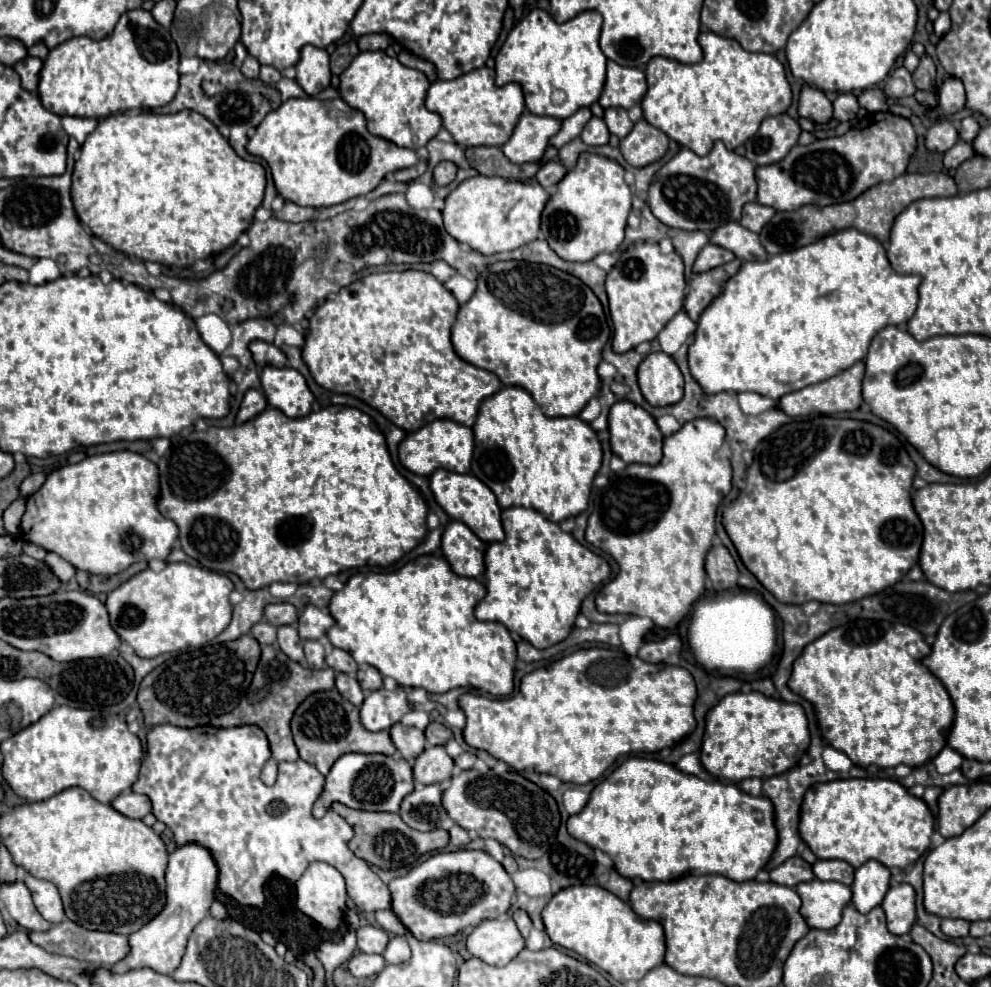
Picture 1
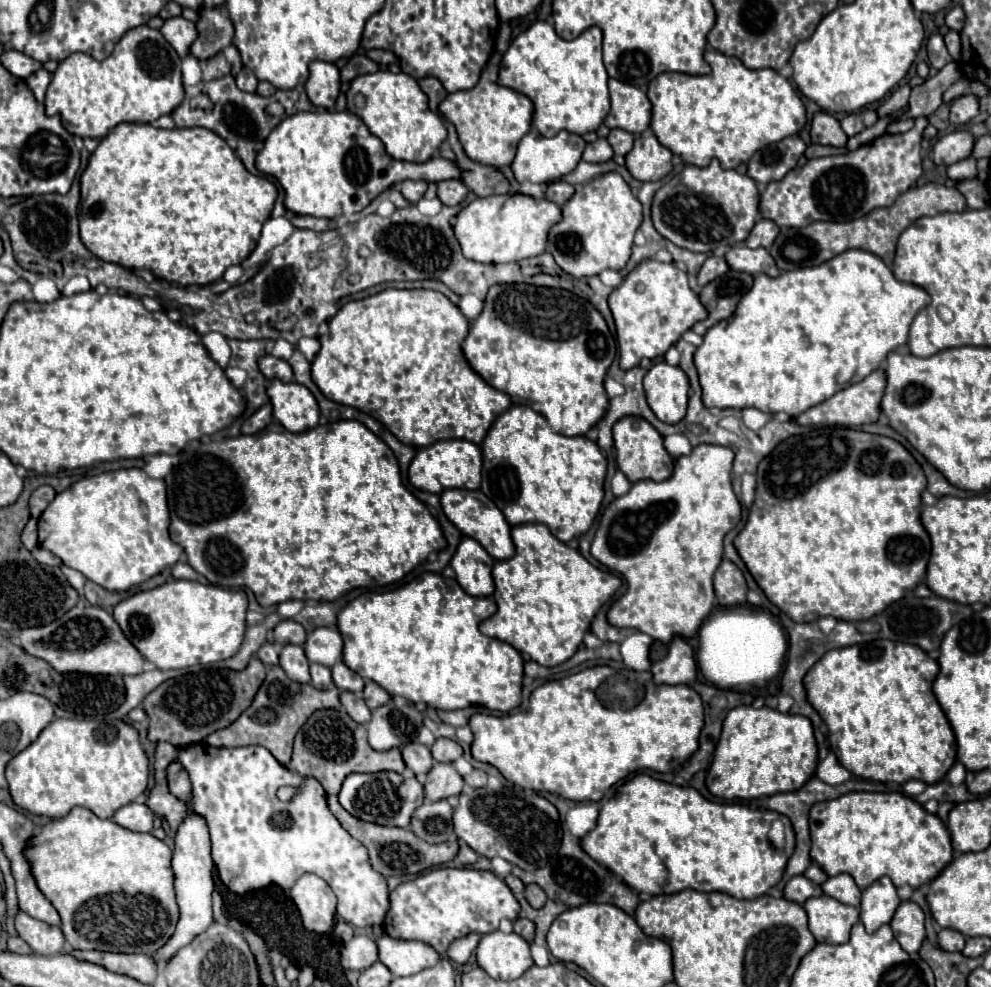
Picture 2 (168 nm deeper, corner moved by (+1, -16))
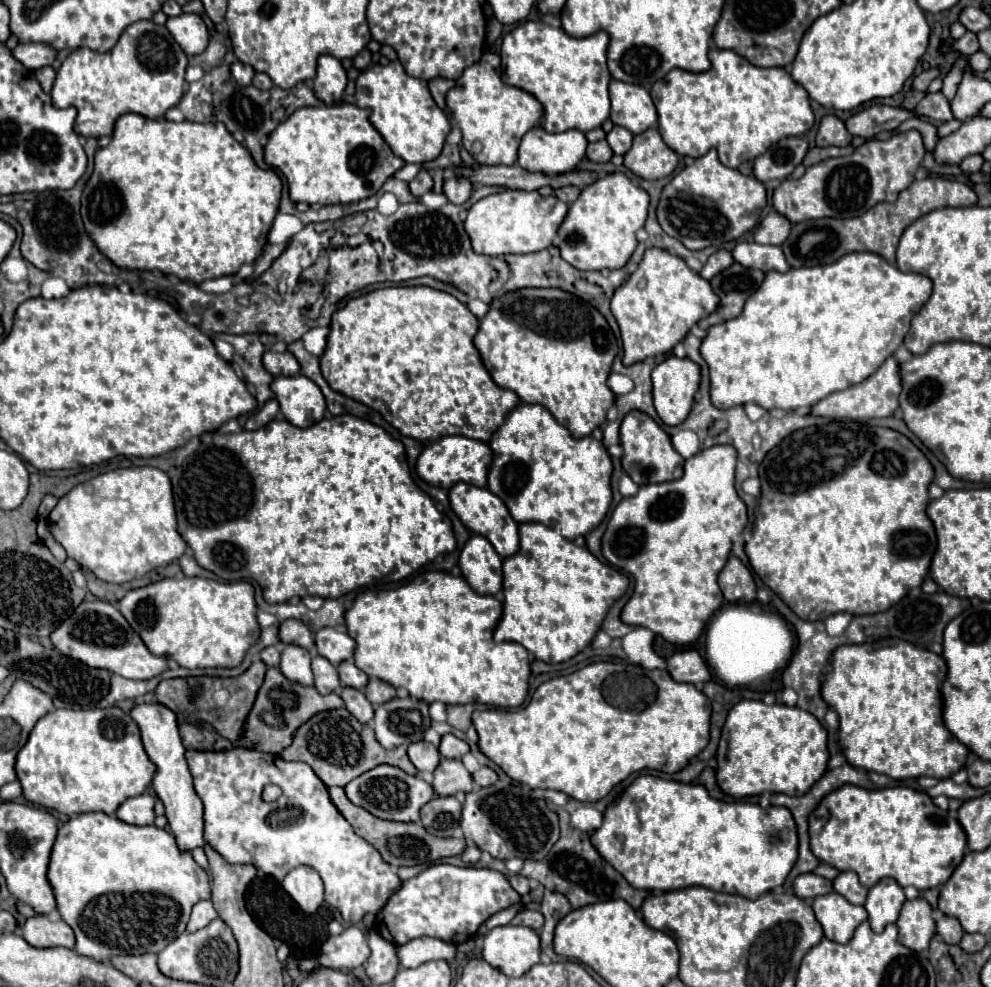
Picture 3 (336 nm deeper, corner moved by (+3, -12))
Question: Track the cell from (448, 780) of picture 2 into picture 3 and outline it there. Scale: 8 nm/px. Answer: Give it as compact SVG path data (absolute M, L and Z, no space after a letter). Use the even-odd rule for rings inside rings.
M444 758L438 764L438 768L434 770L432 786L438 796L454 796L456 792L470 792L472 790L472 776L464 768L462 760Z

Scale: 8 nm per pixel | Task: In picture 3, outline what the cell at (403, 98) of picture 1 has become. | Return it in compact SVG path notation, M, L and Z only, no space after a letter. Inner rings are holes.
M398 60L362 72L356 80L356 98L360 108L370 110L370 122L382 134L394 156L416 164L424 164L440 156L444 140L450 132L450 120L434 102L428 82L408 76Z

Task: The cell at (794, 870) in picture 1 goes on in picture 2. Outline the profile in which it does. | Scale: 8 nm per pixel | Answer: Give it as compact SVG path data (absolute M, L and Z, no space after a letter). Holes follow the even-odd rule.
M794 876L784 886L784 898L792 900L796 904L804 904L812 896L822 896L822 888L814 882L810 882L806 876Z

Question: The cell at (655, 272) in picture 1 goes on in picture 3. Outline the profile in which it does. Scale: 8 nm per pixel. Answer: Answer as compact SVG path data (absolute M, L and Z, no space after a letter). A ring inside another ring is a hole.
M648 248L636 272L612 296L612 314L620 326L624 346L624 366L672 352L690 328L716 308L718 296L708 280L692 272L680 256L662 248Z

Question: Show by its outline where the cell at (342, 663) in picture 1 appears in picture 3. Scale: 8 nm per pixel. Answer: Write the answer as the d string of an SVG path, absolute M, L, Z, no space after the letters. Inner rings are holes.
M346 660L344 664L340 664L338 666L338 674L340 674L342 686L350 686L350 688L362 690L368 684L368 676L360 668L356 668L356 664L352 660Z

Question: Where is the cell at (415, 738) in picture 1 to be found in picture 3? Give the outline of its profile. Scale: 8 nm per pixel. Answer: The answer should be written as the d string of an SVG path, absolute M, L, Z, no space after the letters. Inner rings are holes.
M414 742L408 746L408 758L420 772L434 772L440 762L440 752L430 742Z

